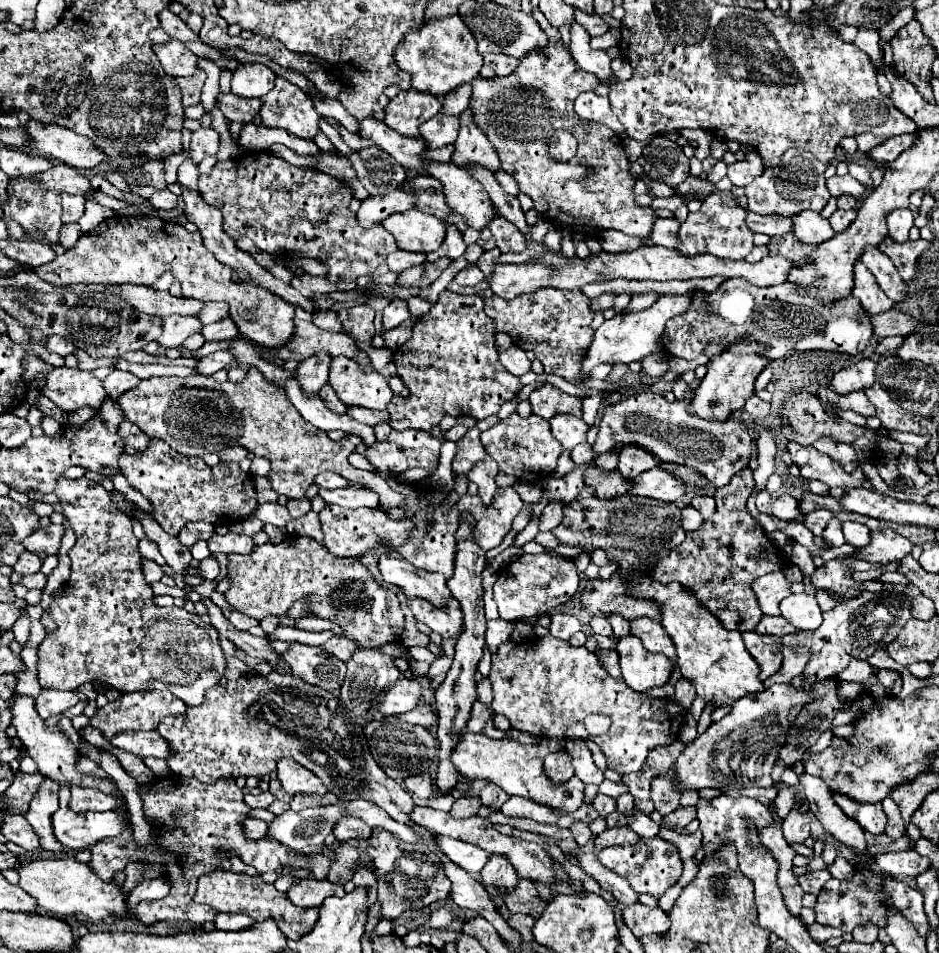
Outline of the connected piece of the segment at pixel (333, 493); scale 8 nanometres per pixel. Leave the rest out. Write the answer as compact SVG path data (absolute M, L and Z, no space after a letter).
M318 489L318 495L326 503L334 503L340 507L374 507L378 503L378 495L368 489Z

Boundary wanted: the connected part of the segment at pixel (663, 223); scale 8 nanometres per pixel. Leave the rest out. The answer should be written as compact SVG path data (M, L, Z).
M658 217L654 227L652 227L652 235L650 241L656 245L664 245L670 249L678 249L678 219L662 219Z

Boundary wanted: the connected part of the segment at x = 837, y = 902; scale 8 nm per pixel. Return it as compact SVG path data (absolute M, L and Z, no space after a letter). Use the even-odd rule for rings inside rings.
M854 875L854 879L844 879L844 881L838 881L838 879L830 879L828 883L824 883L818 899L816 899L816 921L822 923L822 925L830 925L830 927L838 927L842 929L844 933L852 933L852 929L856 925L862 925L866 921L872 921L876 923L878 927L884 927L886 925L886 909L882 907L884 899L882 895L870 891L860 875Z

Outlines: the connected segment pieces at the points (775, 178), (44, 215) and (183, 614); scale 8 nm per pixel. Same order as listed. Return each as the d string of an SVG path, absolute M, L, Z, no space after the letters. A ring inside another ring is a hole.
M788 149L784 159L778 167L766 169L758 179L746 185L748 209L758 215L780 215L780 217L794 217L802 211L816 211L820 213L830 199L830 193L824 185L826 177L826 163L820 163L814 155L802 149Z
M12 179L8 185L8 201L2 205L4 221L16 221L22 225L24 235L28 239L38 239L40 235L46 237L46 241L58 245L58 233L60 233L60 217L62 217L62 205L60 205L60 193L44 189L40 183L34 183L30 179Z
M60 477L60 479L58 479L58 487L56 487L56 495L58 495L58 499L62 501L64 515L68 517L70 527L72 527L74 533L76 533L76 545L68 551L68 557L70 557L70 561L72 561L72 565L70 565L72 573L70 573L70 579L68 579L66 585L64 585L64 593L62 593L62 597L58 597L58 599L50 605L50 611L52 611L52 617L54 617L58 629L56 629L52 635L48 635L48 637L38 645L38 681L40 681L40 685L46 687L46 689L74 691L74 689L76 689L78 685L82 685L82 683L94 683L94 681L98 681L98 683L108 685L108 687L114 687L114 689L118 689L118 691L168 689L168 691L174 693L178 699L182 699L186 705L200 705L200 703L204 701L206 691L208 691L210 687L218 685L218 679L224 675L224 667L226 667L224 653L222 653L222 647L220 647L220 643L218 643L218 631L216 631L212 625L204 625L204 623L198 619L198 615L192 615L192 613L188 613L184 608L179 608L175 605L169 608L158 607L158 605L154 605L154 601L152 601L152 597L154 597L152 593L150 593L150 597L148 597L148 595L146 595L146 597L142 595L142 590L143 592L151 592L151 590L146 584L146 581L144 581L144 577L142 577L142 571L140 571L138 539L136 539L134 533L132 533L132 523L130 523L130 519L128 519L120 509L116 509L116 505L114 505L112 499L110 499L110 493L108 493L100 483L90 481L90 479L86 479L86 477L80 477L80 479L66 479L66 477ZM90 625L98 625L100 631L102 631L102 635L82 635L82 633L80 633L84 627L90 627Z

